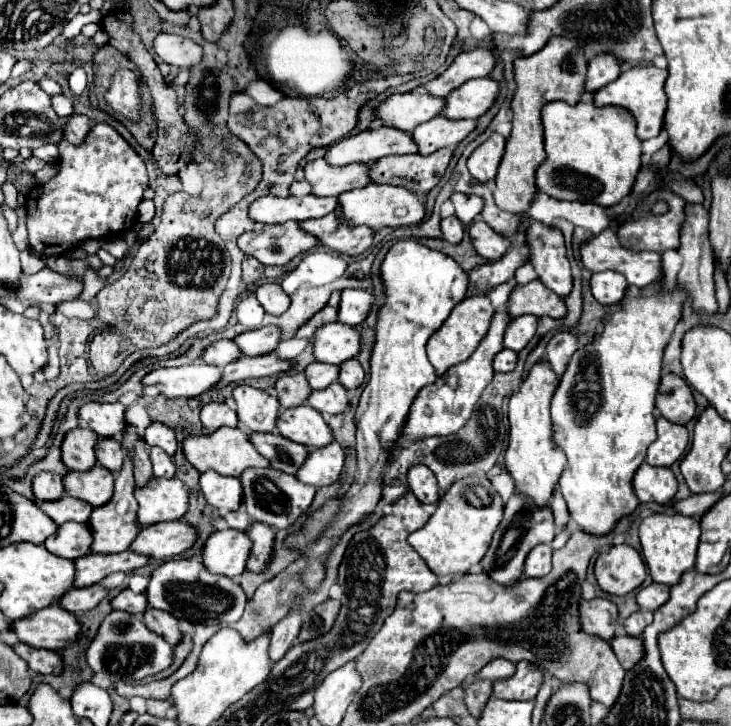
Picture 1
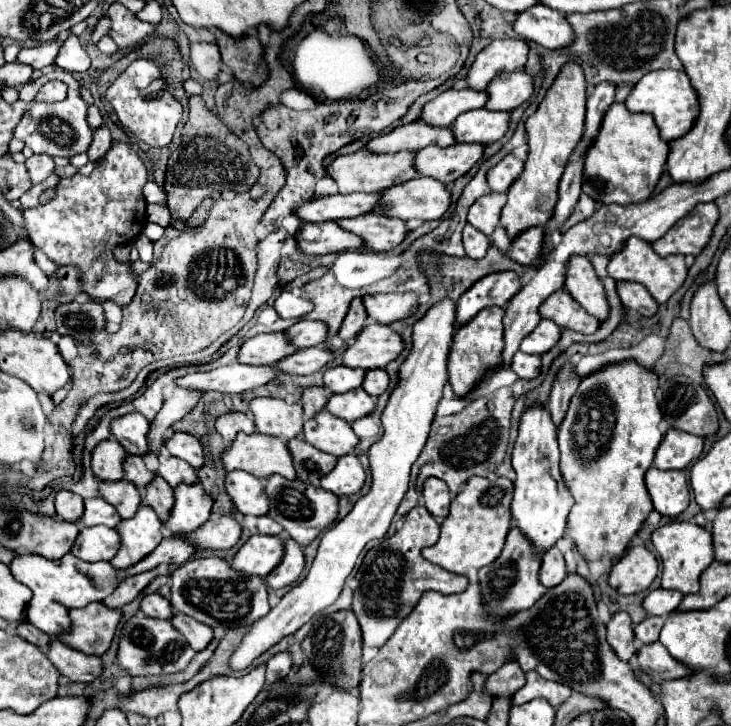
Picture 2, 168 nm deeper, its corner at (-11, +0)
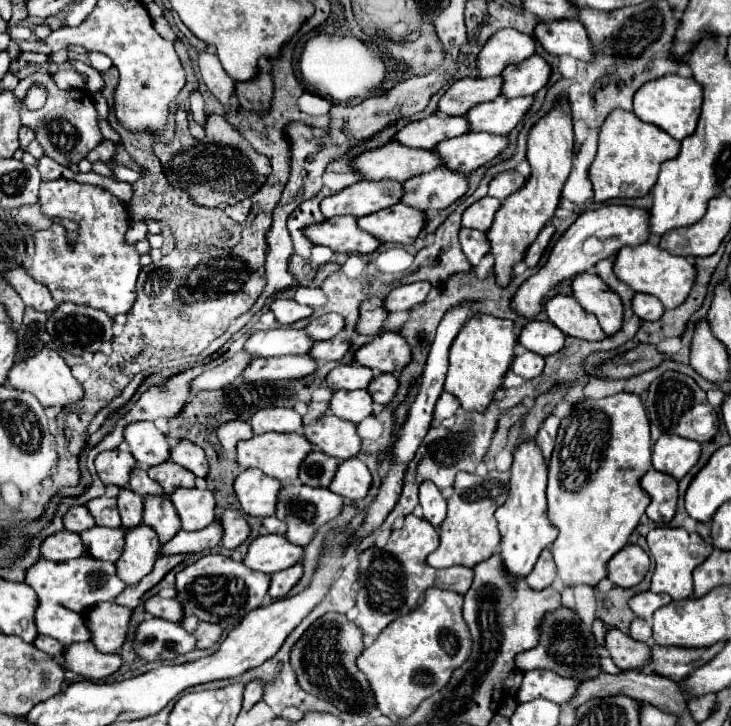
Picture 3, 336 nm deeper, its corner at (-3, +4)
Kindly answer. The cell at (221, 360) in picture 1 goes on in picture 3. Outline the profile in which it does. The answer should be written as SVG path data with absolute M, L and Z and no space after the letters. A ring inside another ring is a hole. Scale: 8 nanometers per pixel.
M275 328L275 330L261 330L253 332L247 342L245 350L253 356L301 356L307 354L313 340L303 332L295 328Z

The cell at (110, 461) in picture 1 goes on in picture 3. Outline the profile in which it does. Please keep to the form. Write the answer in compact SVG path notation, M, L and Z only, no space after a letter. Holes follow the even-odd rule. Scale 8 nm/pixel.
M139 466L131 470L129 488L131 488L135 494L139 494L139 496L149 496L149 494L163 494L163 488L161 488L157 482L153 482L153 480L147 476L147 472L145 472L143 468L139 468Z

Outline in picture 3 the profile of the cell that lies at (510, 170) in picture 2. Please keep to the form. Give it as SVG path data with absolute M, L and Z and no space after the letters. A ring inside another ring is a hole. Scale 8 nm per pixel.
M505 170L493 176L493 180L489 182L489 196L495 196L499 200L507 198L509 194L513 194L515 190L519 190L519 186L525 182L525 178L517 172L517 170Z

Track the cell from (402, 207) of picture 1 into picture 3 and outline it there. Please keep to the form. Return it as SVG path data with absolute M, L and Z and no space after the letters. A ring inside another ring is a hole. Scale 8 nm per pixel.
M445 168L413 176L403 182L401 204L417 210L443 210L467 192L467 178Z

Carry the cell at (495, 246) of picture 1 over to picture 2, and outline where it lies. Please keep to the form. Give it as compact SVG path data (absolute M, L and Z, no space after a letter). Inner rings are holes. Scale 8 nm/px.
M539 226L525 230L511 242L507 256L523 266L535 264L535 260L539 260L543 256L543 234L545 234L545 230Z

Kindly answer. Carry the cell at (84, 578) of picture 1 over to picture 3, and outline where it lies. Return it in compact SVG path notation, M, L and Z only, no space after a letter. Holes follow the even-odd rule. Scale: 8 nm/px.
M219 522L209 524L197 532L183 532L179 530L169 542L161 546L161 554L203 554L209 548L217 546L221 540L221 526Z

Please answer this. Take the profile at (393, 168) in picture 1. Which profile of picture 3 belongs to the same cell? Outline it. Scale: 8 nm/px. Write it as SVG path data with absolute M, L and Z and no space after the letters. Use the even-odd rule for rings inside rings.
M469 132L459 138L449 138L439 142L433 152L443 158L443 168L459 174L469 174L471 170L493 160L507 146L505 136L495 136L487 132Z

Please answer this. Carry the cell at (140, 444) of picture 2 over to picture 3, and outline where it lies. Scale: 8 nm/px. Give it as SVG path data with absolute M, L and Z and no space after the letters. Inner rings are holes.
M133 422L123 430L123 438L131 448L133 458L143 468L151 468L157 462L169 458L169 444L153 422Z

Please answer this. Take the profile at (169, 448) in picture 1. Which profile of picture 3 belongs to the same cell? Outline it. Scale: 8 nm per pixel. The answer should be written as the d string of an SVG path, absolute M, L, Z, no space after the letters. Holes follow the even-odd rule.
M179 440L173 448L171 448L171 456L169 456L173 462L177 462L179 466L191 470L195 476L207 476L207 470L209 470L209 464L207 464L207 458L205 458L205 452L195 446L193 442L189 440Z

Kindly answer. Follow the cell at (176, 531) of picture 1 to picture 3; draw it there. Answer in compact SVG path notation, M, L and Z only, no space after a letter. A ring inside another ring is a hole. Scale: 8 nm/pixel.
M225 510L223 514L219 514L215 518L221 528L223 528L223 538L221 538L221 546L233 550L237 548L247 536L249 536L249 524L247 520L243 518L241 512L235 512L235 510Z

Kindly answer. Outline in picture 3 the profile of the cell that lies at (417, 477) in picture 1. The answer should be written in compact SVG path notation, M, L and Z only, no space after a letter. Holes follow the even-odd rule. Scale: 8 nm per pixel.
M425 480L419 486L419 504L423 508L423 518L431 522L435 528L439 528L445 518L447 504L445 504L445 498L441 496L441 490L435 484L431 484L429 480Z

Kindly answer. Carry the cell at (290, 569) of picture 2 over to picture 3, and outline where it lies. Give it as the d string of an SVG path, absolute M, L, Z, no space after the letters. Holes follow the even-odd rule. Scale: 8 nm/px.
M297 562L295 566L289 566L285 570L279 570L275 574L271 574L271 586L269 586L269 596L273 600L287 596L287 592L295 586L295 582L301 578L303 574L303 566Z

